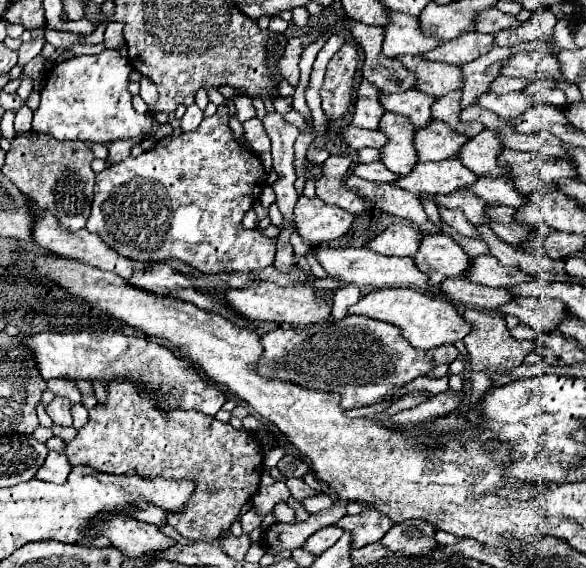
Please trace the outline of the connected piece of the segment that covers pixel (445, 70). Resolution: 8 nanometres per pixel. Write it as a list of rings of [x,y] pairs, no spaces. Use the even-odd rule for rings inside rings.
[[[418,55],[398,57],[406,69],[412,69],[418,75],[416,89],[434,97],[442,97],[444,93],[458,91],[464,85],[464,77],[458,65],[434,63]]]

